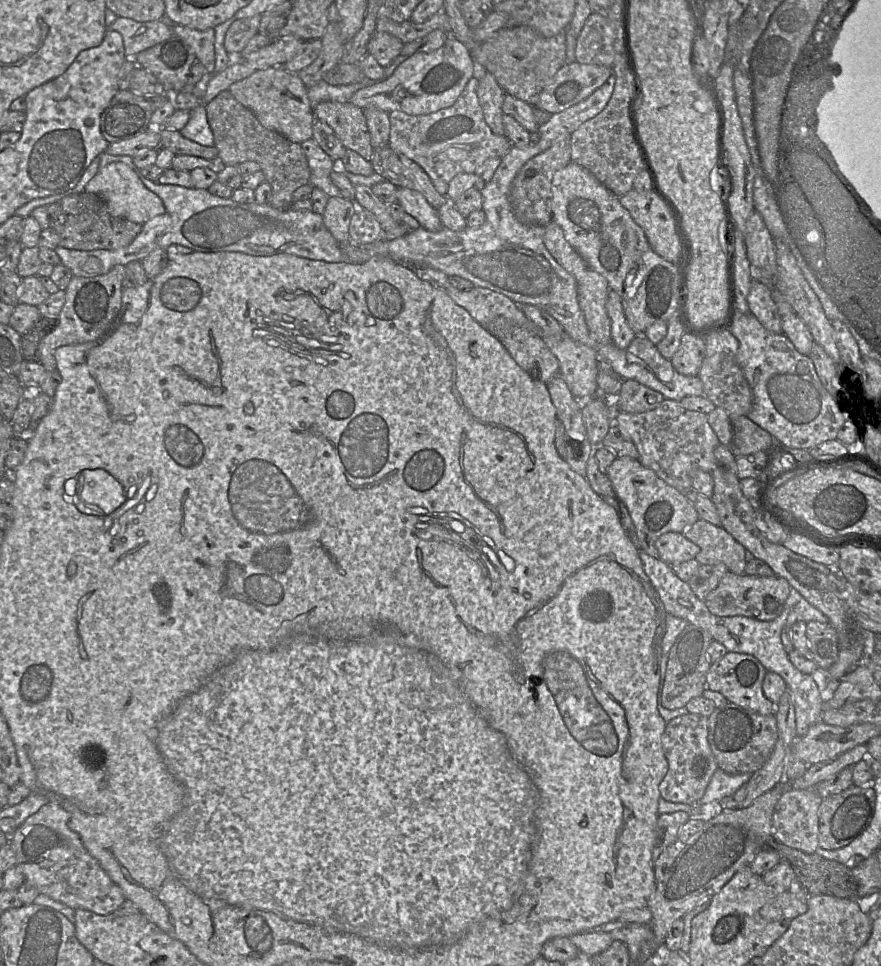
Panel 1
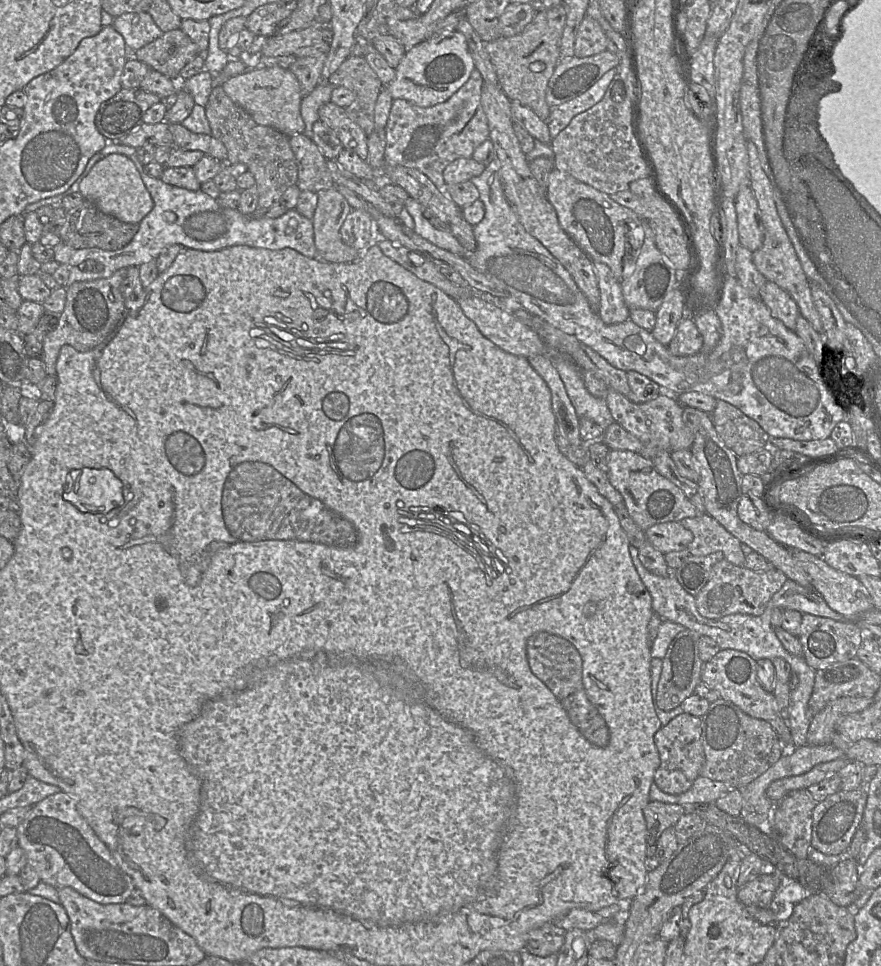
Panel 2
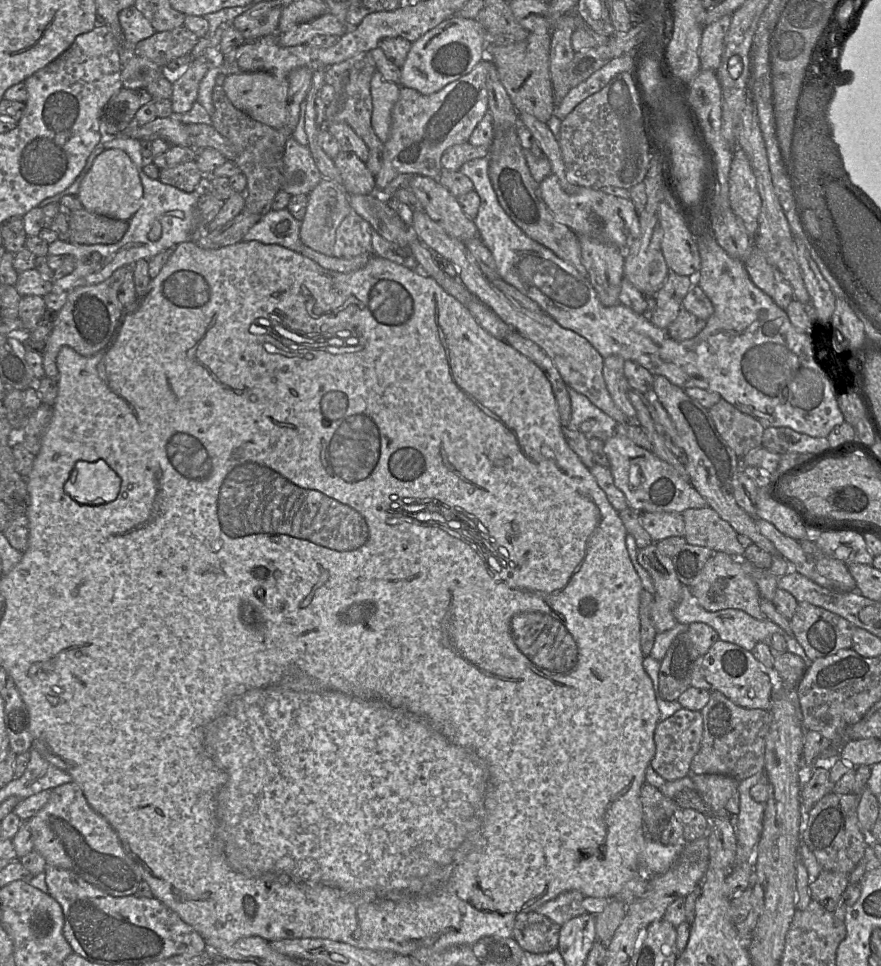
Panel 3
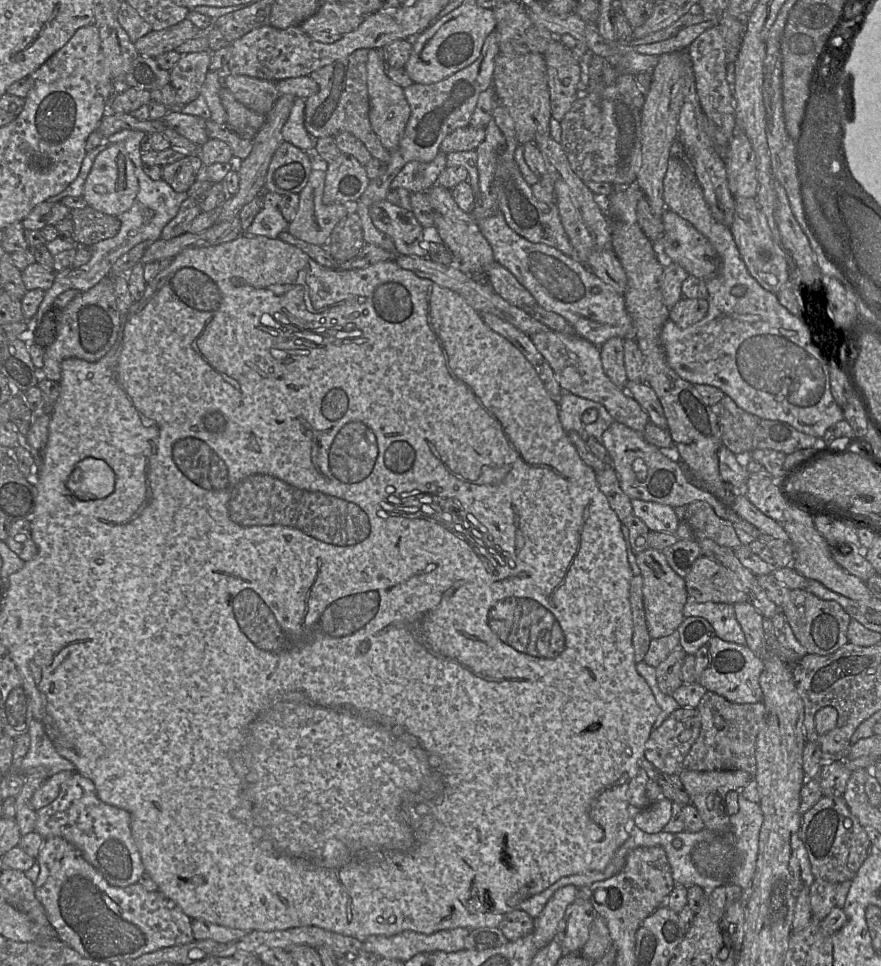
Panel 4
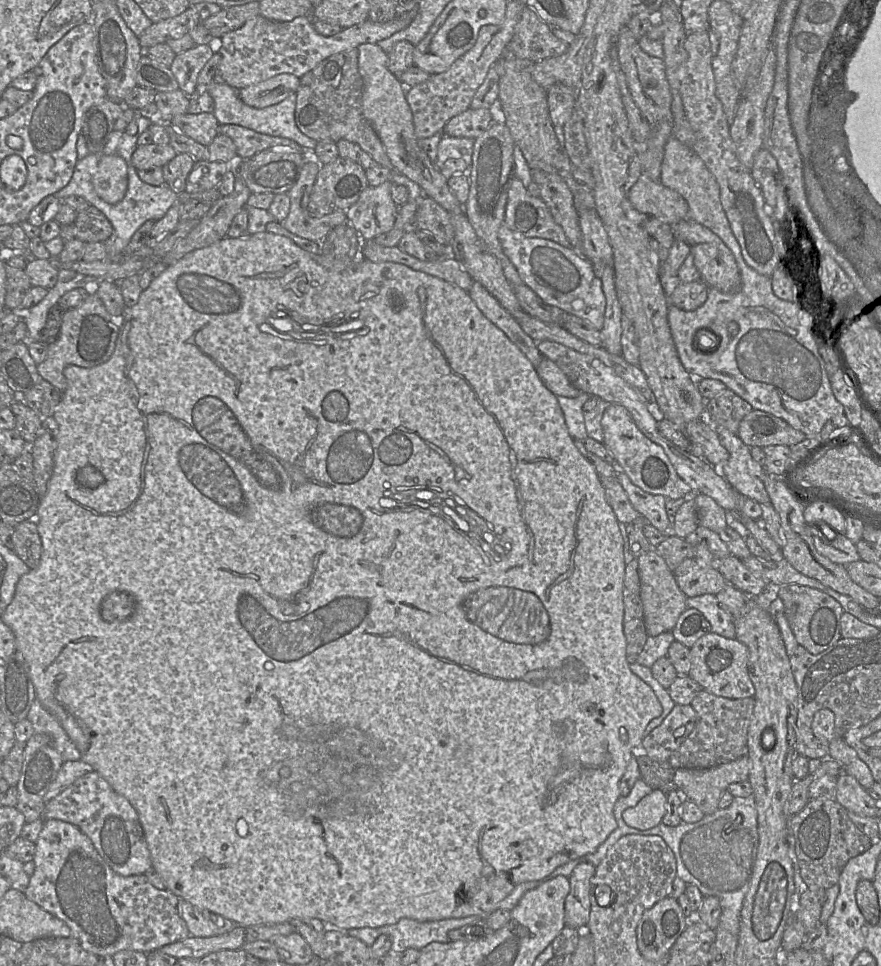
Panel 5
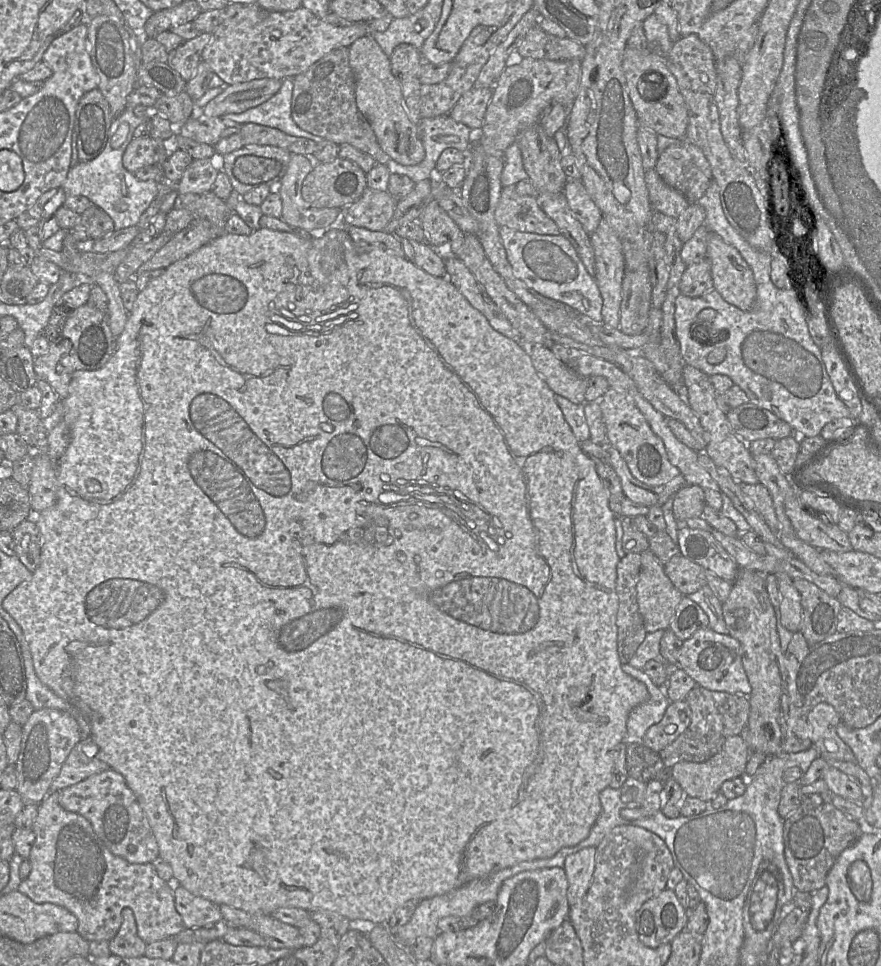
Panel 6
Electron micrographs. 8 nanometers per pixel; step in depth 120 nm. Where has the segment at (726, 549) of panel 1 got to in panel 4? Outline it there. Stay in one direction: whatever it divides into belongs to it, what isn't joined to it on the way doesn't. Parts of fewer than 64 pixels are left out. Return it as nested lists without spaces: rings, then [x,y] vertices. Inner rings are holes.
[[[695,501],[687,505],[684,521],[691,528],[694,539],[708,538],[732,550],[742,545],[733,524],[719,517],[705,501]]]

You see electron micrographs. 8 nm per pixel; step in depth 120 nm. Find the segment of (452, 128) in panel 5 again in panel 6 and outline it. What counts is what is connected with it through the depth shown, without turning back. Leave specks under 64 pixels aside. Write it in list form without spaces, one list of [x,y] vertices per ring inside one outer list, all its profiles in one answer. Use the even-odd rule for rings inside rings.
[[[473,87],[460,97],[449,115],[453,120],[468,126],[472,131],[480,131],[484,124],[492,91],[493,88],[490,87]]]

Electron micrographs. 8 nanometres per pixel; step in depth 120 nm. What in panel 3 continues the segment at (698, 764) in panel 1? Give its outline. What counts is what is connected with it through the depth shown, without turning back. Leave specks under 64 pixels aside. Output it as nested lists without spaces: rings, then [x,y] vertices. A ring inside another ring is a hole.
[[[686,708],[679,709],[672,716],[658,722],[654,731],[655,755],[650,765],[665,781],[689,776],[690,764],[700,749],[702,734],[701,712]]]

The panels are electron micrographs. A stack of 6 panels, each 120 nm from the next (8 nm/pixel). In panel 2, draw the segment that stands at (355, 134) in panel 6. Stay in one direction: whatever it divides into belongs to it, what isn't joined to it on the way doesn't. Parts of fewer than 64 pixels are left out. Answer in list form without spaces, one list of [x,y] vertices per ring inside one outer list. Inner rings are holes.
[[[352,54],[330,75],[328,83],[333,87],[344,87],[355,93],[355,100],[345,110],[369,136],[375,129],[375,104],[384,85],[364,55]]]

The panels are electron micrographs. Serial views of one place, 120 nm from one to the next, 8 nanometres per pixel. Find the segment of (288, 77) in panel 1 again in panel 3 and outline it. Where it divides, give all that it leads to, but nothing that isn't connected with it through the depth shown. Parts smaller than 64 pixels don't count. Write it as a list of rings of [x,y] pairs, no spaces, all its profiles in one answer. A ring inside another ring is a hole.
[[[242,72],[227,75],[222,87],[230,102],[254,120],[274,129],[285,126],[289,90],[288,77],[277,77],[266,72]]]

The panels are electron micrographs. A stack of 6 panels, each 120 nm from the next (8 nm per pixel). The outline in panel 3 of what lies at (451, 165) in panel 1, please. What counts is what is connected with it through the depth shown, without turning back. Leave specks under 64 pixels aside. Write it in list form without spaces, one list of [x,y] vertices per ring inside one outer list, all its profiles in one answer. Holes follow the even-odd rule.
[[[486,56],[470,73],[435,93],[424,95],[412,88],[400,88],[399,98],[391,113],[389,137],[383,147],[383,165],[375,175],[376,191],[382,191],[401,174],[439,180],[443,153],[451,146],[469,141],[475,127],[488,112],[488,69],[489,57]]]

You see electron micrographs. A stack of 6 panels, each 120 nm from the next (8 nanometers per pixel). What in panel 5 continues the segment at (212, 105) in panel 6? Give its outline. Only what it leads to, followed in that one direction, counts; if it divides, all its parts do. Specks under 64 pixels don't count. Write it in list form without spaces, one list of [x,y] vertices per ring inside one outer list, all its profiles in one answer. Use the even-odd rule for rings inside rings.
[[[283,73],[271,77],[265,81],[247,86],[238,90],[240,99],[248,106],[255,108],[265,108],[278,104],[286,99],[291,94],[296,94],[296,91],[300,85],[300,78],[292,74]]]

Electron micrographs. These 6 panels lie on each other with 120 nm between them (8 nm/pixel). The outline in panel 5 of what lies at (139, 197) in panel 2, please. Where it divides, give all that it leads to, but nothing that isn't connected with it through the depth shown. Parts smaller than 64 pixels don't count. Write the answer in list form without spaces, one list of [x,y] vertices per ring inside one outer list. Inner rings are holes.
[[[116,155],[104,157],[93,175],[93,186],[97,195],[105,202],[120,202],[128,188],[126,162]]]

